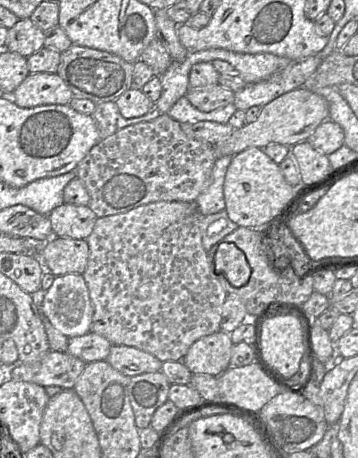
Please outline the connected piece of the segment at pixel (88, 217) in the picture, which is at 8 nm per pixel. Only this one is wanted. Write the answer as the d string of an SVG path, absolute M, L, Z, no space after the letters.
M63 203L48 215L53 237L85 239L91 234L97 220L88 205Z

